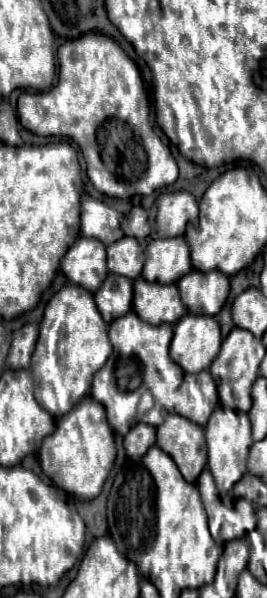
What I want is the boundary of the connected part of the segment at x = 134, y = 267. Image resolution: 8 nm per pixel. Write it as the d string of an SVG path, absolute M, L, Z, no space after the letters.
M123 237L107 247L107 267L111 273L137 279L141 275L145 253L135 237Z

